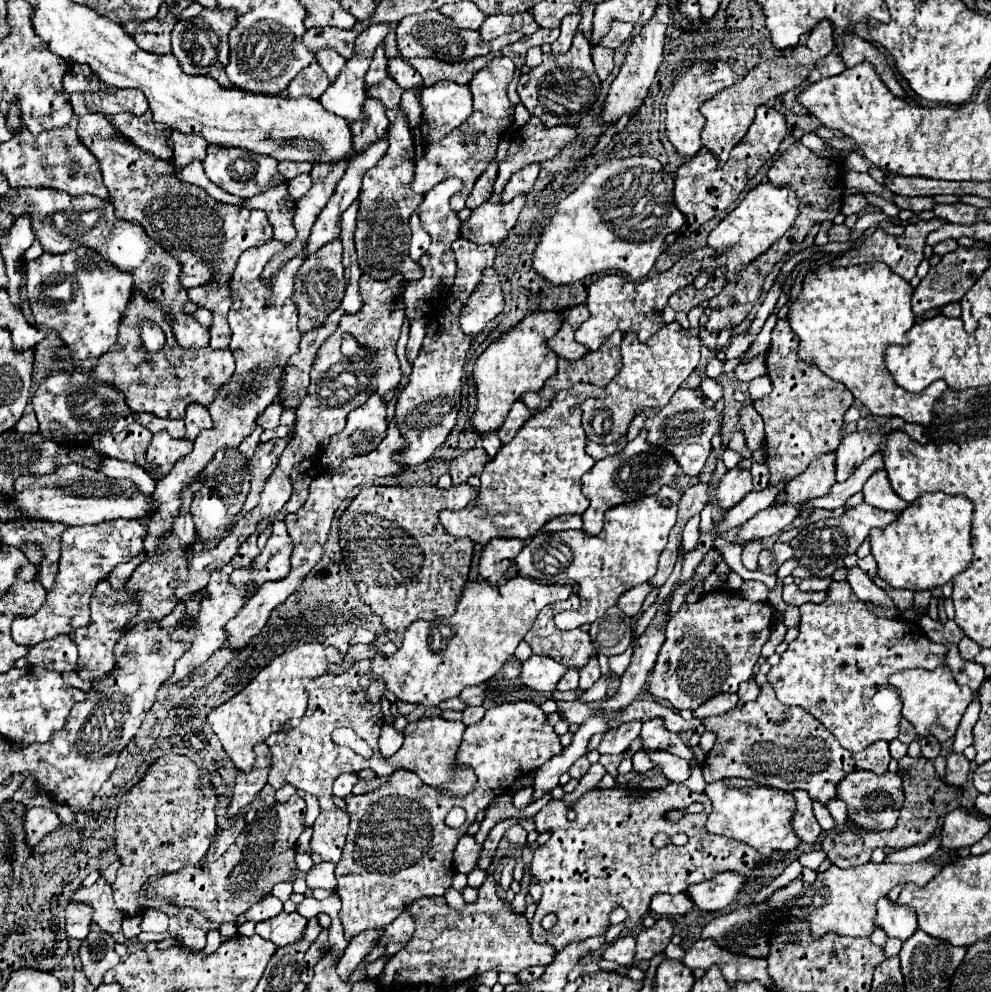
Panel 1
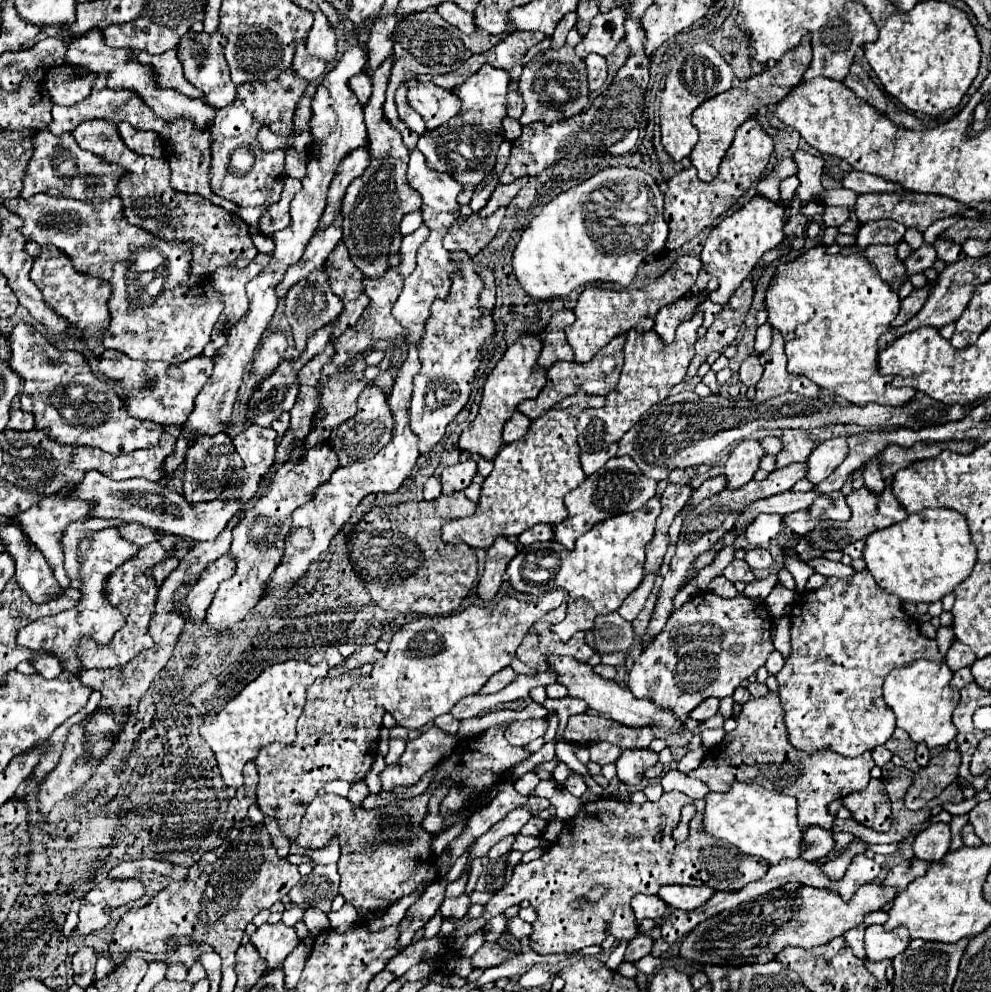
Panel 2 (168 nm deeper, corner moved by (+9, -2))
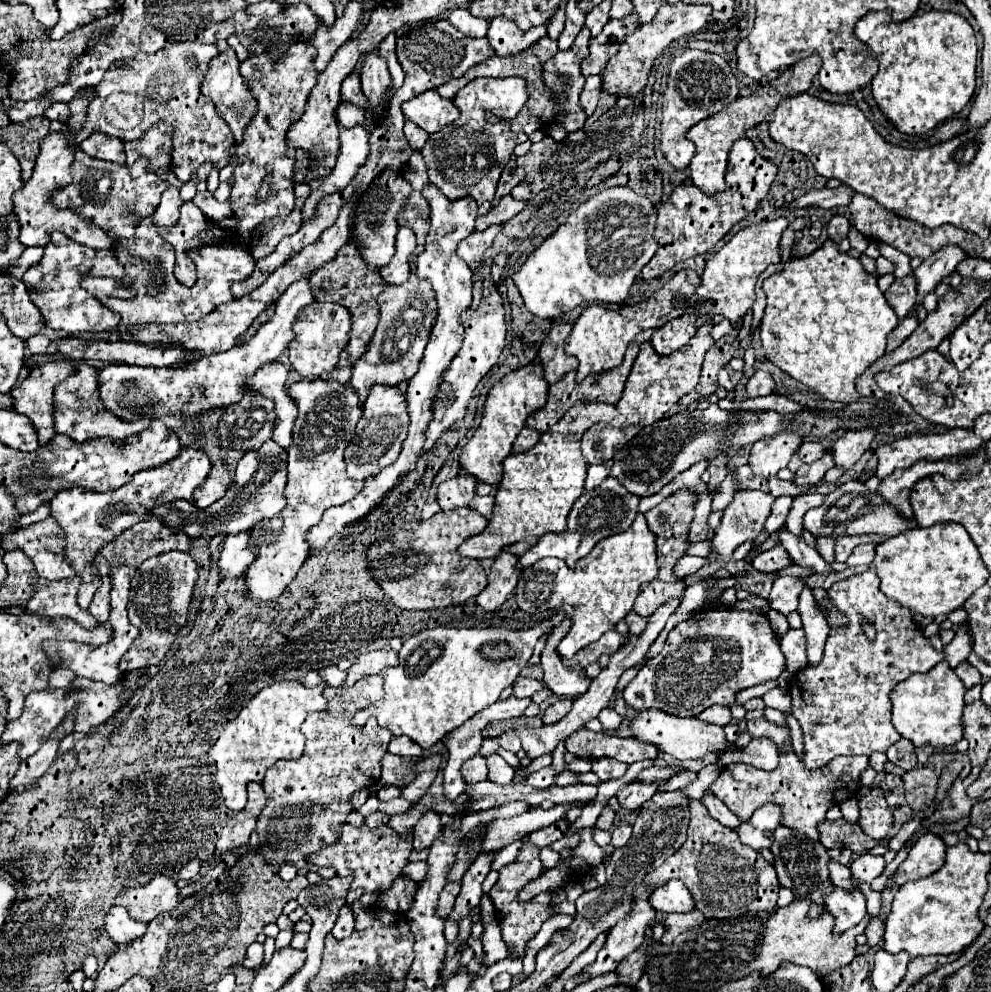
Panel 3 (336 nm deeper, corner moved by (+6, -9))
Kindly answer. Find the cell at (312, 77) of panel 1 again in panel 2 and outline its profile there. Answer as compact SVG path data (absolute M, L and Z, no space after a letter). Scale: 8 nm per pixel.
M299 42L297 50L295 50L295 58L293 58L293 70L305 78L305 80L317 80L323 72L325 72L327 62L323 58L315 58L307 52L305 42Z

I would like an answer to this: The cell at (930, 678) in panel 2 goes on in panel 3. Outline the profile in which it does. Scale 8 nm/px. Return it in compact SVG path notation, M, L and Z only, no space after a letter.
M946 661L932 667L928 673L910 675L906 681L900 681L892 693L892 723L898 733L914 743L914 747L932 745L934 749L954 747L962 739L962 707L964 707L966 687L956 677Z

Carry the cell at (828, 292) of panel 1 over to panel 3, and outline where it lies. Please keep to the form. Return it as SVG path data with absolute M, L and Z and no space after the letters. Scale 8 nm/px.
M826 241L820 249L816 249L812 255L808 255L808 257L804 257L804 259L790 259L786 265L784 265L784 269L780 271L780 273L776 273L776 275L772 275L772 277L768 277L766 281L764 281L764 293L766 293L766 309L764 309L764 317L762 317L762 333L760 333L760 337L762 337L762 349L764 349L764 355L772 361L772 363L776 363L784 373L788 373L790 377L794 377L796 381L800 381L802 385L806 385L806 387L810 387L812 391L816 391L816 393L820 393L824 399L830 399L830 401L840 401L840 403L852 403L852 401L864 401L858 393L856 393L856 389L854 389L854 381L856 381L856 377L858 375L862 375L878 357L882 357L884 355L884 351L886 351L886 335L898 325L898 315L894 313L894 309L888 305L888 301L886 301L886 297L884 297L884 293L878 289L878 277L876 275L872 275L872 273L868 273L864 267L862 267L862 263L860 263L860 259L856 259L856 257L850 257L850 255L846 255L846 253L840 253L838 251L838 245L834 243L834 241Z

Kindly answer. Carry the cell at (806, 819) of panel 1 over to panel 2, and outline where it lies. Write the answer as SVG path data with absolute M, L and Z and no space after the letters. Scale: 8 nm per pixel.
M811 828L807 834L803 834L803 840L807 844L807 850L803 852L803 858L809 862L817 862L821 858L829 858L835 852L835 840L831 832Z

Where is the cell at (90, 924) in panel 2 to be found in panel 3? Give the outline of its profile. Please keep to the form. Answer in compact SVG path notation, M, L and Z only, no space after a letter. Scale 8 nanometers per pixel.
M112 907L104 917L104 931L110 935L112 941L125 946L132 939L144 935L146 925L140 921L134 921L124 907Z

